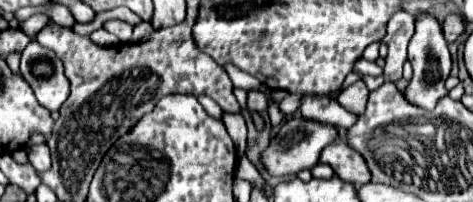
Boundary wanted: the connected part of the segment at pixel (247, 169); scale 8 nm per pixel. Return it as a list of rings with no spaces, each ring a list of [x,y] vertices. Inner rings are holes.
[[[238,154],[238,170],[236,170],[236,178],[244,178],[250,180],[252,184],[262,184],[260,178],[262,174],[256,170],[256,166],[246,158],[246,154]]]

